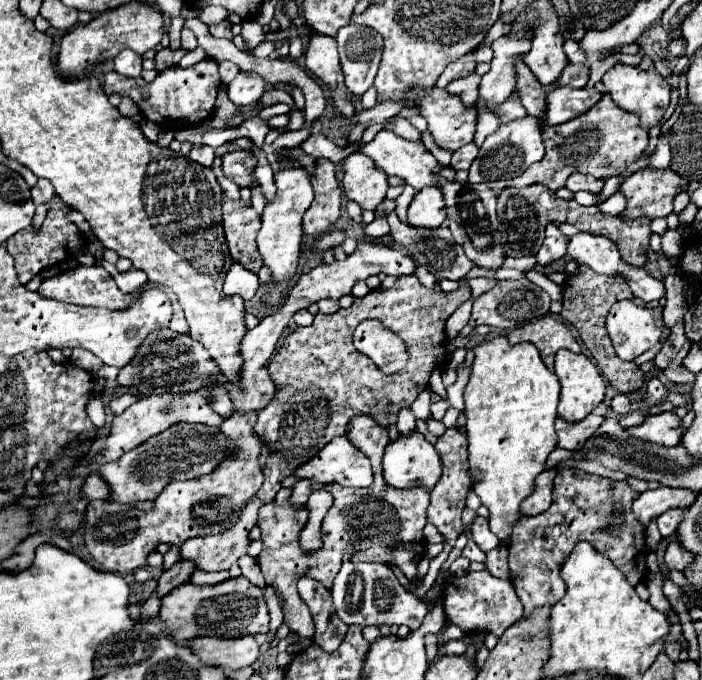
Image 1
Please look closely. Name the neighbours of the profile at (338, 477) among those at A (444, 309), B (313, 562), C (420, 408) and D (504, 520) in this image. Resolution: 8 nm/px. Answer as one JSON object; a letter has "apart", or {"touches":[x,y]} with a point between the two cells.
{"A":{"touches":[316,452]},"B":{"touches":[340,484]},"C":"apart","D":"apart"}

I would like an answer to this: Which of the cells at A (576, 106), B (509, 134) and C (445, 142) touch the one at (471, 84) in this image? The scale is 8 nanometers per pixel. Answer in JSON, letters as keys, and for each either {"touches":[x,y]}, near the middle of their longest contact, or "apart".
{"A":"apart","B":"apart","C":{"touches":[458,98]}}

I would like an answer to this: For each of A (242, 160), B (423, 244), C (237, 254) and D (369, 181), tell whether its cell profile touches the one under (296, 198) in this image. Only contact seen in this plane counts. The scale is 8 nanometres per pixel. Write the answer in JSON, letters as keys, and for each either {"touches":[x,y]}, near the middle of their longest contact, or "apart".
{"A":"apart","B":"apart","C":{"touches":[256,242]},"D":"apart"}

